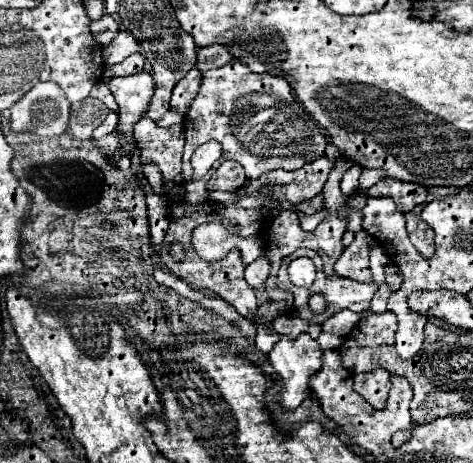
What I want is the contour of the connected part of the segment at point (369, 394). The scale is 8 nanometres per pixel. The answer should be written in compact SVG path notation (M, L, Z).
M375 369L371 373L355 373L353 389L359 389L359 395L365 397L375 409L385 409L389 397L389 373L385 369Z

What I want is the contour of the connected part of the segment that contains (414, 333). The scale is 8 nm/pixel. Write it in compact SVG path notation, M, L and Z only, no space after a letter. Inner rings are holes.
M397 329L395 349L401 359L411 359L423 345L423 329Z

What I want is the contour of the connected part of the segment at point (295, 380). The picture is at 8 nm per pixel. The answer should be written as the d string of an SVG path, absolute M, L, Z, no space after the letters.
M301 333L297 337L287 337L287 335L281 335L279 341L275 343L275 347L271 349L269 353L269 363L273 365L273 369L277 371L277 375L281 377L281 383L283 383L283 389L279 393L281 397L281 405L287 409L287 411L293 411L297 409L303 399L309 395L311 387L309 387L309 381L311 377L321 371L323 367L323 349L319 347L319 343L315 339L311 339L307 333Z

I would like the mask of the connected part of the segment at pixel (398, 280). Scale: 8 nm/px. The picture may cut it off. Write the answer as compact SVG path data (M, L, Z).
M389 263L387 265L385 270L385 277L386 283L392 292L400 288L402 283L402 275L399 271L399 268L395 264Z

